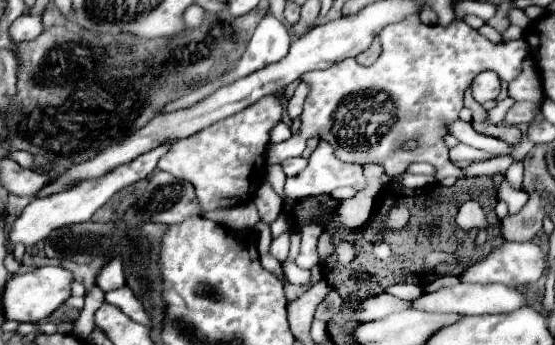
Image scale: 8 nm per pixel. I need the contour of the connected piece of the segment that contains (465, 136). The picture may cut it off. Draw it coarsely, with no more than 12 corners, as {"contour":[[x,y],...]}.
{"contour":[[461,119],[449,131],[461,143],[511,155],[513,145],[479,135]]}

